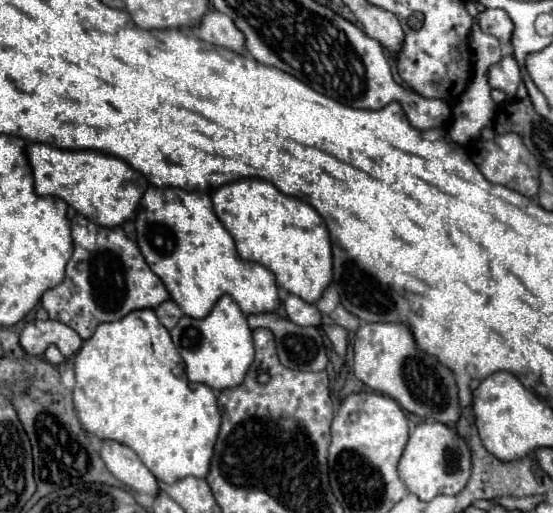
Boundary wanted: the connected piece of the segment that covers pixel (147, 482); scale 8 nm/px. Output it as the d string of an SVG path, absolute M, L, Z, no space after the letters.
M102 441L100 457L104 459L108 471L132 491L146 493L152 497L160 493L156 477L148 471L148 467L138 459L138 455L130 447L120 445L116 441Z

